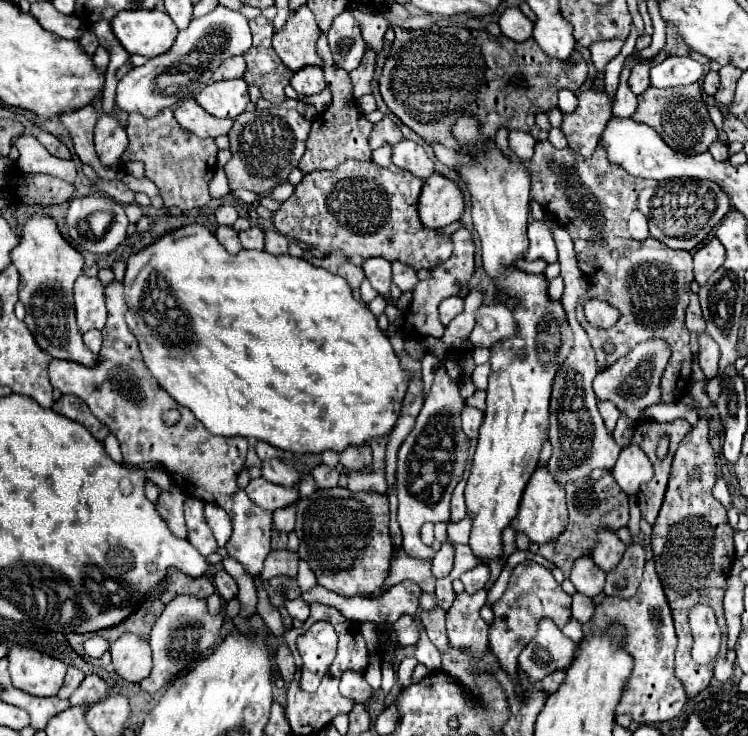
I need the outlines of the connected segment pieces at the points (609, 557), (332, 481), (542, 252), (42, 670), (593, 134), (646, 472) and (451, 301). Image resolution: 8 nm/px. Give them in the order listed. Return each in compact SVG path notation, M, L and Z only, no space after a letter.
M598 528L596 536L598 536L598 540L592 550L592 558L594 558L596 566L600 566L604 572L608 572L620 562L622 554L626 550L626 544L610 528Z
M318 464L314 470L312 470L312 476L316 480L316 486L318 488L332 488L338 484L338 470L332 468L332 466L326 466L326 464Z
M546 214L544 220L534 220L528 226L530 246L526 252L526 260L536 260L536 258L544 258L546 262L556 260L556 244L552 236L552 228L556 226L556 222L552 218L554 214Z
M12 648L8 652L12 684L32 696L56 696L64 684L66 664L32 648Z
M594 88L578 94L578 108L564 116L562 132L568 138L572 150L590 158L598 146L600 134L612 118L614 98L606 90L596 92Z
M638 444L622 448L616 466L612 468L614 480L626 494L636 494L642 482L648 482L654 476L652 462Z
M452 296L452 298L446 298L442 304L440 304L440 322L444 326L448 326L464 308L464 300L460 296Z

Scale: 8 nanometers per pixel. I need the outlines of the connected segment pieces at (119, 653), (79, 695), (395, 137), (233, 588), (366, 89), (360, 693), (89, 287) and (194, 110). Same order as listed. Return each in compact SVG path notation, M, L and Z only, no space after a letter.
M120 634L120 638L110 644L110 652L116 674L128 682L140 682L140 678L146 678L152 670L150 646L138 634Z
M88 674L84 678L84 682L80 684L80 688L70 696L70 704L72 706L80 706L84 702L94 704L102 698L102 694L106 694L106 690L108 690L108 684L104 678L96 676L96 674Z
M384 116L378 124L374 124L374 128L372 128L372 134L370 134L370 148L372 150L376 150L376 148L380 148L382 144L392 144L394 146L394 142L398 142L402 138L402 134L400 134L400 130L396 128L396 124L388 118L388 116Z
M218 570L216 572L214 586L216 586L216 592L224 598L224 602L228 602L230 598L234 598L238 594L238 586L236 586L234 578L226 570Z
M366 46L366 54L360 62L360 66L356 70L350 72L350 78L352 78L352 94L354 94L354 100L358 100L360 96L364 94L370 94L370 82L372 82L372 74L374 74L374 66L376 66L376 52Z
M352 670L344 672L342 682L340 682L340 692L344 692L348 698L366 704L372 698L372 688L368 686L368 682L364 680L362 674L356 674Z
M78 276L74 284L74 306L78 330L84 334L88 330L102 330L106 324L104 306L104 286L98 278Z
M194 98L180 102L174 108L174 118L178 120L180 126L184 126L186 130L190 130L200 138L216 138L220 134L228 134L232 128L232 120L228 118L222 120L208 114Z

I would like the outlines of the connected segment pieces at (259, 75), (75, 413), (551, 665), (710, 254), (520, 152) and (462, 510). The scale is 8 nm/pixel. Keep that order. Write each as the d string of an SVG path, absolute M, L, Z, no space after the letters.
M258 16L256 20L250 20L250 30L254 36L254 44L248 52L242 54L246 60L244 80L248 84L258 86L262 98L266 98L268 102L282 104L286 102L284 88L294 72L288 66L284 66L284 62L272 48L274 28L270 20Z
M72 394L62 396L60 400L56 400L54 406L52 406L52 410L58 412L58 414L62 414L62 416L66 416L66 418L70 418L70 420L76 420L76 422L84 424L84 426L92 432L92 436L94 436L96 440L100 440L100 442L104 442L104 438L110 434L108 426L106 426L104 422L100 422L100 420L88 410L88 406L86 406L80 398L76 398L76 396L72 396Z
M540 618L536 624L536 638L520 652L518 664L532 682L542 680L546 674L568 668L576 644L562 634L552 618Z
M712 236L702 248L692 252L692 260L694 260L694 280L698 284L704 284L708 280L708 276L722 266L724 262L724 246L722 242Z
M510 132L508 134L508 144L510 144L510 150L524 162L524 160L530 160L534 154L534 138L530 134L524 134L524 132Z
M458 482L452 494L452 522L458 522L460 516L466 514L466 506L464 506L464 486L466 482Z

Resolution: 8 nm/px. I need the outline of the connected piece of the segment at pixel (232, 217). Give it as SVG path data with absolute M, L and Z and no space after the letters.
M222 204L218 210L216 210L216 222L218 224L226 224L226 226L232 226L238 218L238 212L234 206L228 206L228 204Z

